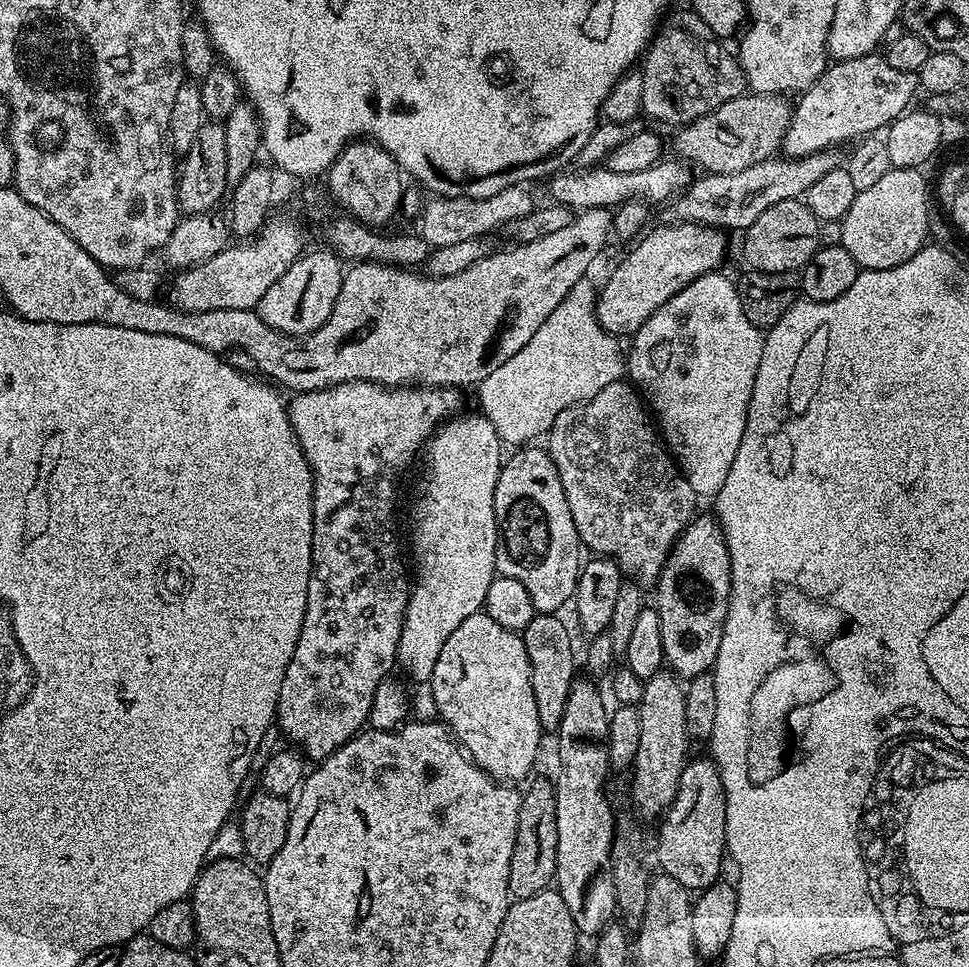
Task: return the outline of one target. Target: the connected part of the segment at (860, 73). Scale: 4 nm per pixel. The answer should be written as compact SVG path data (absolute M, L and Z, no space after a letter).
M873 54L829 63L824 73L805 92L799 93L792 109L792 121L786 130L782 145L783 151L789 157L808 156L811 152L823 152L831 149L836 146L832 144L840 144L843 140L852 142L857 138L879 133L881 130L887 129L892 121L909 111L911 104L908 103L915 98L916 92L918 93L917 73L894 70L894 66L890 66L890 62L883 55Z

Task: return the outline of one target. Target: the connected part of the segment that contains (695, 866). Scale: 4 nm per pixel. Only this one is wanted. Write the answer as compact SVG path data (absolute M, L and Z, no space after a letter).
M711 758L704 760L689 759L682 770L682 778L678 782L678 794L674 794L674 802L668 805L660 824L660 837L654 844L654 860L660 863L659 871L665 876L674 878L686 889L703 890L721 879L720 867L726 864L726 794L722 790L722 778Z

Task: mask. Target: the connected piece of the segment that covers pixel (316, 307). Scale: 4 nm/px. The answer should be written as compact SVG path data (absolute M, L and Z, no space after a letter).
M305 251L300 259L292 263L290 270L286 270L286 274L282 274L282 278L278 278L266 294L262 294L258 305L261 318L274 330L285 332L288 336L308 336L318 330L326 318L330 318L334 302L342 290L345 271L345 265L336 252Z

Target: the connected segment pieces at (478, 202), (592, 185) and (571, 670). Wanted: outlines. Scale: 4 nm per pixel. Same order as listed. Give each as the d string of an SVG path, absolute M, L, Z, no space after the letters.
M513 186L490 198L469 196L436 196L424 208L420 216L418 233L431 249L454 246L454 242L466 242L466 238L478 238L492 234L495 228L511 225L512 221L529 215L534 209L532 196L524 186Z
M679 158L661 159L659 164L646 170L638 170L634 174L618 174L607 166L582 168L579 170L561 170L547 181L552 191L551 198L557 205L564 205L571 210L585 208L615 209L618 204L628 200L642 200L649 205L667 205L677 194L684 191L694 179L694 172L685 161Z
M537 614L525 626L522 633L526 646L526 658L530 662L530 682L534 686L534 702L538 705L540 727L545 733L557 731L566 710L566 698L572 681L577 679L578 652L572 649L572 636L556 614Z

